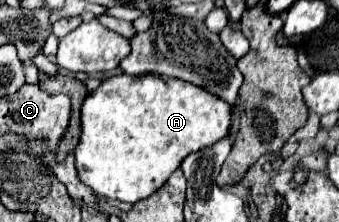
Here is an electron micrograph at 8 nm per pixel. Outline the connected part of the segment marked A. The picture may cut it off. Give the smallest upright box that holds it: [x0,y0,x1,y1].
[74,74,230,204]

